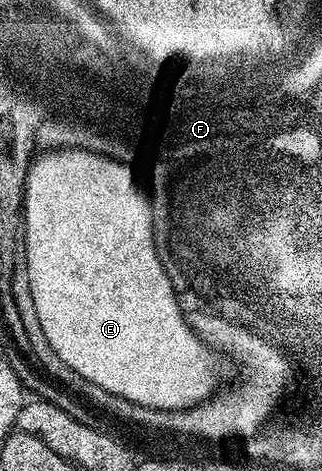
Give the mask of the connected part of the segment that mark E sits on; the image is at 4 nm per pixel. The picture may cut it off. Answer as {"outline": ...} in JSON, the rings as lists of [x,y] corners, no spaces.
{"outline":[[[45,150],[37,154],[28,168],[27,183],[24,187],[22,208],[22,253],[30,293],[34,297],[34,309],[38,313],[38,321],[42,325],[42,333],[46,333],[46,341],[50,341],[50,349],[62,357],[62,361],[73,363],[76,371],[84,371],[86,381],[94,381],[94,385],[102,385],[106,393],[116,394],[138,405],[148,406],[156,410],[185,410],[197,406],[209,398],[210,393],[217,390],[212,383],[212,362],[206,361],[204,347],[199,347],[196,339],[191,339],[184,327],[176,324],[176,310],[171,303],[171,291],[166,290],[164,275],[156,275],[156,254],[148,253],[146,233],[154,223],[146,223],[146,217],[132,211],[132,201],[136,194],[132,192],[132,183],[126,178],[123,169],[116,167],[119,158],[108,158],[105,155],[93,154],[84,150]]]}

